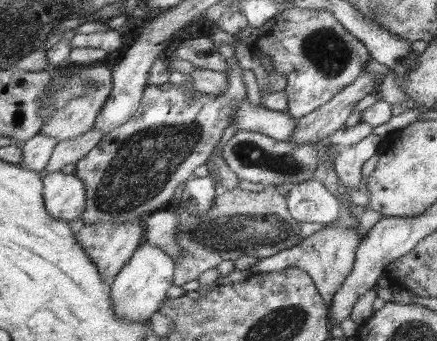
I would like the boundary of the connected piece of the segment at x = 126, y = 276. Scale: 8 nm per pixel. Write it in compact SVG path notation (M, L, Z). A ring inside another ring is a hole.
M142 243L135 254L130 259L130 262L123 267L123 270L111 282L111 294L114 299L115 312L118 312L121 320L128 322L145 322L154 312L159 310L161 304L168 299L172 299L174 295L178 294L172 282L174 283L174 274L176 272L176 260L170 253L164 252L162 249L156 248L154 245L146 245Z

